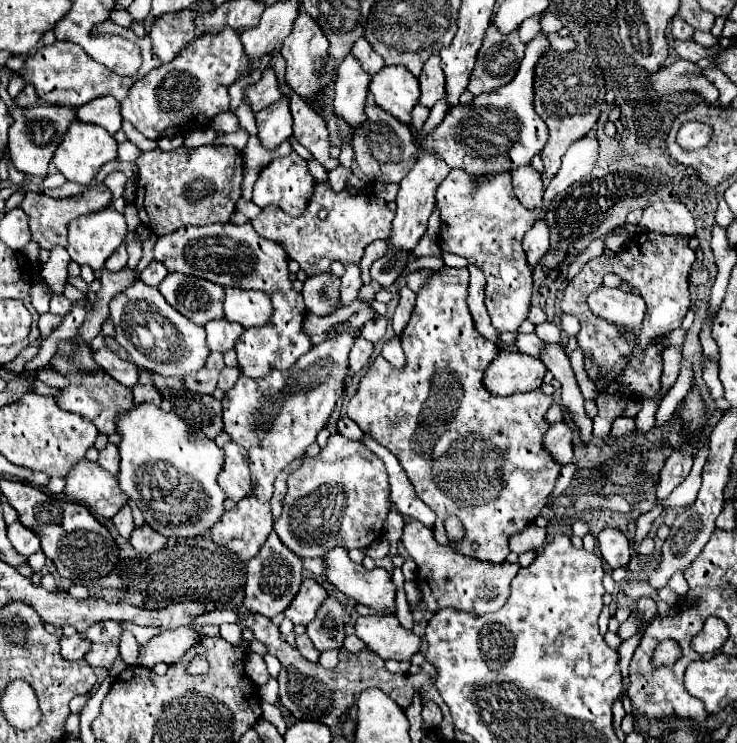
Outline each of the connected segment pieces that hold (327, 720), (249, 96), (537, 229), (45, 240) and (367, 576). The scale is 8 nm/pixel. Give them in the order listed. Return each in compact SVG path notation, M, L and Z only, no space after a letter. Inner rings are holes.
M245 613L241 615L241 625L247 625L253 629L255 637L263 641L271 655L275 655L283 669L277 677L279 681L279 703L299 721L319 721L327 727L335 727L341 723L341 719L349 713L349 709L355 705L359 693L365 689L377 687L385 691L401 709L407 709L413 703L415 691L421 689L421 685L429 679L429 673L417 673L417 675L393 675L385 669L383 659L373 653L371 649L363 649L359 653L347 653L345 649L339 651L339 663L335 669L327 671L319 663L311 663L297 649L293 649L289 643L285 643L279 635L277 625L271 623L271 619L257 615L257 613Z
M271 67L261 71L261 77L263 79L259 79L259 81L255 81L243 89L243 99L251 107L253 113L267 109L269 105L273 105L275 101L279 101L283 97L289 97L289 95L281 93L279 81L277 81L276 74Z
M539 221L525 233L525 239L523 239L523 251L525 251L527 263L535 267L541 261L541 257L547 253L547 249L549 249L549 229L545 221Z
M105 183L93 185L91 189L87 189L81 195L75 195L71 199L53 199L47 197L43 193L27 193L25 201L21 203L21 209L27 213L29 217L29 225L33 231L33 241L41 247L51 251L53 247L67 247L67 225L81 215L105 209L111 203L111 189L105 187Z
M343 547L327 551L325 561L329 565L327 581L341 593L371 609L395 609L395 585L385 569L367 571L363 565L355 565Z

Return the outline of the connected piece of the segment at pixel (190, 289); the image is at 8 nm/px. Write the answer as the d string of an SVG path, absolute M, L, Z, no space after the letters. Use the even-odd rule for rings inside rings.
M169 273L159 285L165 301L197 325L213 319L223 319L223 293L221 285L205 279L195 279L183 273Z

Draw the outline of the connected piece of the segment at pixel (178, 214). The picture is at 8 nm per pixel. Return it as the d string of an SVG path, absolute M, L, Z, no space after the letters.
M203 145L195 149L177 147L175 151L145 151L135 161L139 167L139 181L135 193L135 207L139 211L141 223L155 235L169 235L185 225L209 225L209 223L227 223L235 211L235 203L241 197L243 181L243 153L235 147L217 147Z

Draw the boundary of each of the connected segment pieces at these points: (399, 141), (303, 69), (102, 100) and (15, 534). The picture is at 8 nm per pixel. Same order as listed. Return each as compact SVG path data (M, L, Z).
M367 105L365 115L369 117L359 133L353 137L353 149L355 149L355 161L359 169L365 173L365 177L373 183L399 183L415 165L415 153L417 145L413 143L413 133L407 125L399 123L393 115L385 113L377 105Z
M301 11L299 17L295 19L295 23L293 23L291 35L283 41L283 47L281 47L281 55L283 55L285 63L287 63L285 83L307 105L311 105L311 109L317 111L319 115L323 115L325 107L321 107L317 103L317 99L325 91L325 87L329 87L335 81L335 69L339 65L339 61L331 61L331 57L327 57L327 49L329 49L329 41L325 37L325 33L321 31L321 27L313 21L313 17L307 17L307 13Z
M99 97L77 109L77 119L83 123L93 123L103 127L109 135L115 135L121 129L119 103L113 97Z
M15 521L13 525L7 527L7 537L9 537L11 545L17 549L17 553L21 553L25 557L29 557L41 549L39 537L31 529L25 529L19 521Z

